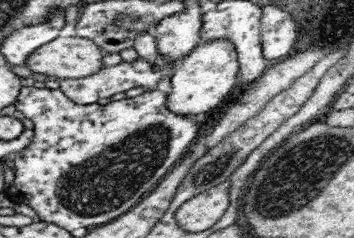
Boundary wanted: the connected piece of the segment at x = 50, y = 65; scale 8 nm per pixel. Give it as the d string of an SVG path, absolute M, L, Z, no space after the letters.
M82 35L76 36L57 36L54 40L48 42L44 46L41 46L36 50L36 53L33 56L30 56L30 61L28 62L28 68L34 72L39 72L42 74L46 74L50 78L60 79L62 81L66 80L78 80L78 78L88 78L90 76L94 76L94 74L98 74L102 69L106 68L106 62L104 62L104 58L106 58L107 52L104 50L104 47L94 41L94 39L90 39L88 37L82 37Z

